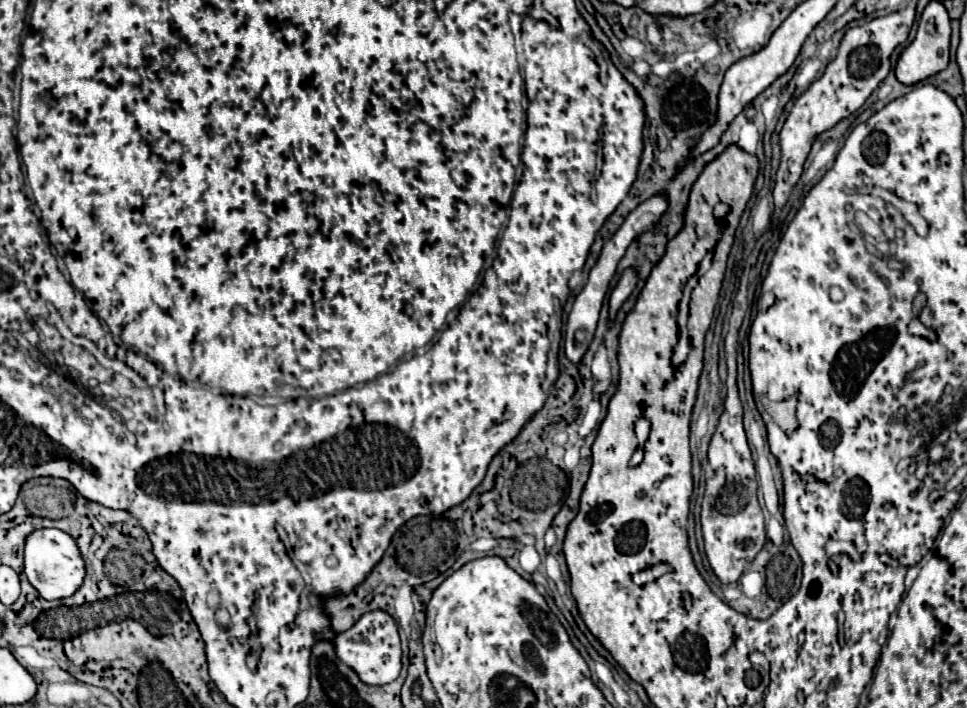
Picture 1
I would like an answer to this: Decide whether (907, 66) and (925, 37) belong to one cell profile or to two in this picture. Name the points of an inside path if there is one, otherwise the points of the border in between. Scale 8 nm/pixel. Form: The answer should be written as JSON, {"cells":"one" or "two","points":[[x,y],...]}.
{"cells":"one","points":[[915,52]]}

